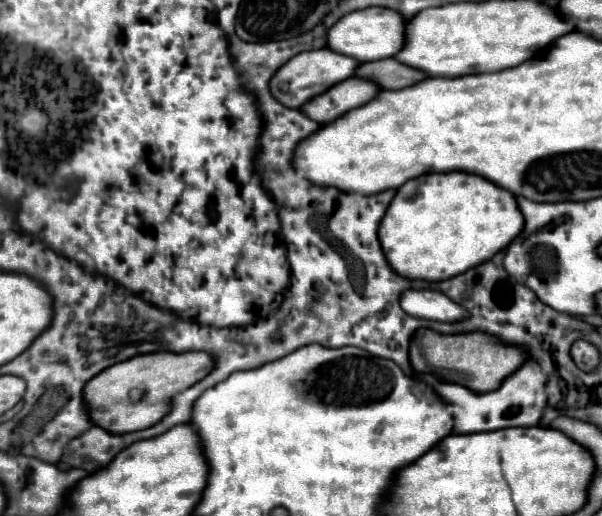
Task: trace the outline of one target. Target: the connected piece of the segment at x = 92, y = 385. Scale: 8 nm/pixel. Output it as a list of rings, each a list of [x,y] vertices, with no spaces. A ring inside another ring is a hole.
[[[152,352],[152,354],[140,354],[140,356],[134,356],[134,358],[126,360],[126,362],[114,364],[110,368],[106,368],[104,372],[100,372],[96,378],[92,378],[86,384],[86,388],[84,388],[84,400],[88,404],[88,410],[90,410],[92,420],[94,420],[96,426],[100,426],[100,428],[104,428],[108,432],[114,432],[114,434],[116,432],[118,434],[136,432],[136,430],[144,430],[144,428],[150,428],[156,422],[160,422],[170,412],[172,398],[178,392],[188,390],[190,386],[200,382],[212,370],[214,370],[214,356],[208,354],[208,352],[180,352],[180,354],[174,354],[174,352]],[[132,390],[140,390],[142,392],[142,398],[138,402],[130,400],[130,392]]]

